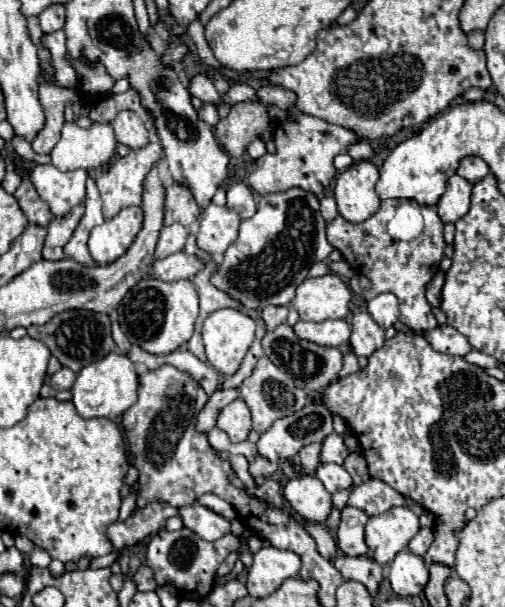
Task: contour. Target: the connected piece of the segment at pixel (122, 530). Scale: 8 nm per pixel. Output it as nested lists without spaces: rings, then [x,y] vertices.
[[[150,502],[148,506],[136,510],[128,520],[112,522],[108,526],[108,538],[116,550],[122,550],[164,528],[170,516],[178,516],[178,508],[166,502]]]

